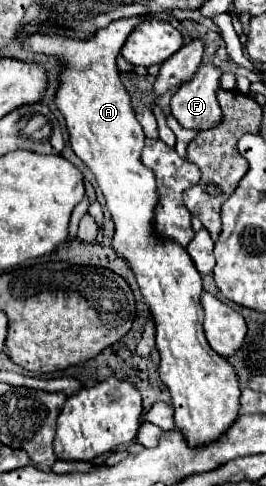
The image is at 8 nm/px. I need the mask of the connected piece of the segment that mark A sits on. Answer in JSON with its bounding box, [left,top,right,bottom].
[23,16,241,444]

